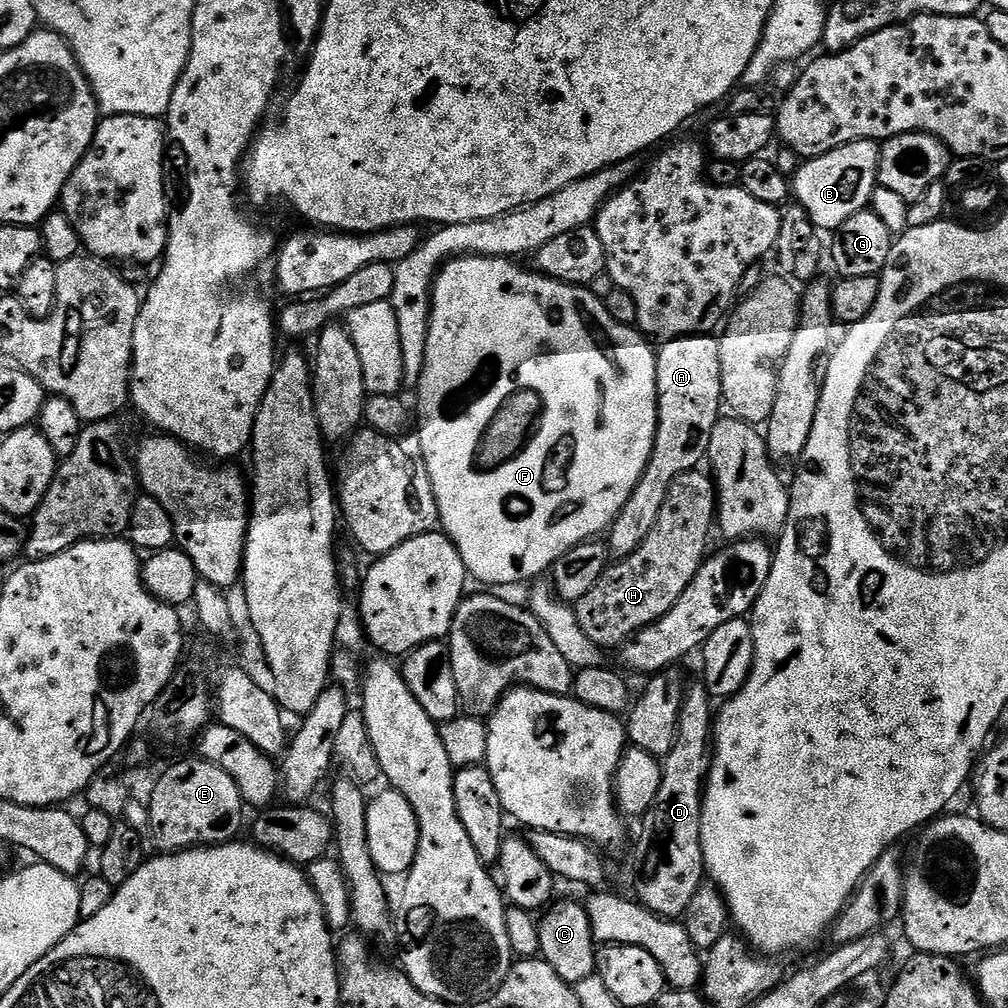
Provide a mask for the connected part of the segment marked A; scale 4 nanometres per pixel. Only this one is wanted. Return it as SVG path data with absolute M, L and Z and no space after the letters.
M710 334L683 336L682 339L665 341L659 347L656 360L655 444L638 486L607 533L611 561L625 560L645 541L658 520L674 478L680 473L695 471L699 463L707 459L710 435L722 416L724 403L721 392L721 348L717 337Z

